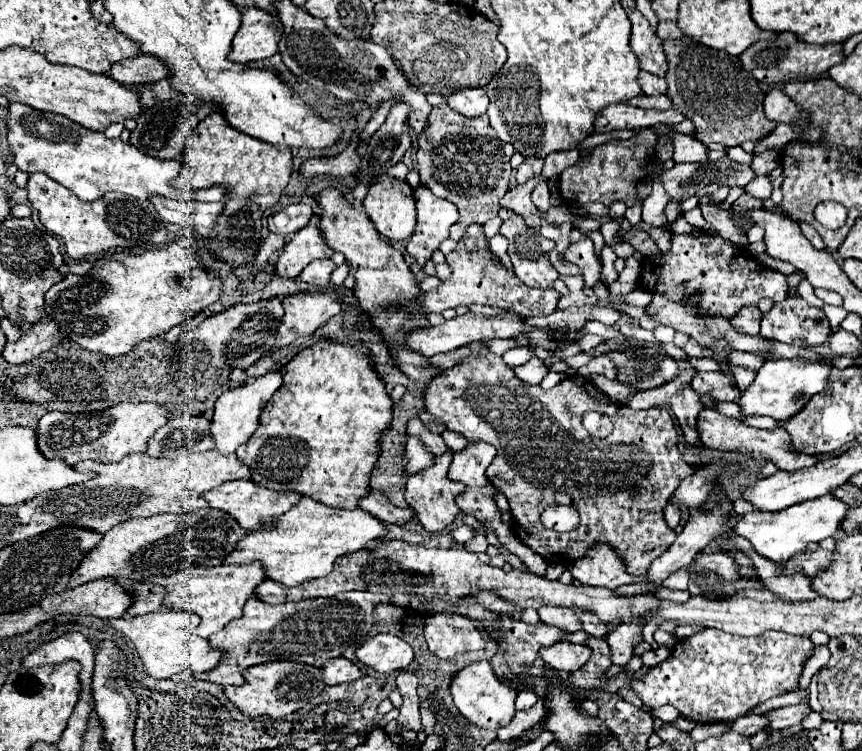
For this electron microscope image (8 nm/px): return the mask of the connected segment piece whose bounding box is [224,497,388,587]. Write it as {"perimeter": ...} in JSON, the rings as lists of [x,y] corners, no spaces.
{"perimeter":[[[302,497],[290,511],[278,517],[272,529],[250,531],[246,539],[236,543],[236,551],[224,563],[252,563],[260,561],[266,567],[266,577],[294,587],[314,577],[326,577],[340,555],[372,549],[388,533],[388,525],[376,521],[372,513],[356,509],[340,509],[324,505],[312,497]]]}

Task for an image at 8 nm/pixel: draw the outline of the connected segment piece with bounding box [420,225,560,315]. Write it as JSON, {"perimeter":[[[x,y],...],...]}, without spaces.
{"perimeter":[[[470,225],[466,235],[458,241],[458,247],[446,255],[446,263],[452,269],[450,279],[442,281],[442,285],[434,291],[424,293],[420,301],[424,303],[424,309],[428,313],[442,313],[444,309],[458,307],[458,305],[492,305],[500,307],[518,315],[548,315],[556,311],[556,303],[560,299],[556,289],[530,289],[526,287],[514,271],[508,271],[504,263],[494,261],[494,255],[488,247],[488,239],[484,235],[482,225]]]}

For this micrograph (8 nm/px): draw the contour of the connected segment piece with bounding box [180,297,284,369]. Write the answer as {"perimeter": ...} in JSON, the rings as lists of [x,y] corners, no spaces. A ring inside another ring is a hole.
{"perimeter":[[[280,297],[260,299],[260,301],[246,303],[246,305],[240,303],[240,305],[234,305],[226,311],[220,311],[208,319],[204,319],[196,331],[186,331],[180,339],[184,343],[202,341],[208,347],[208,351],[212,353],[212,361],[216,367],[246,369],[256,359],[268,355],[270,349],[274,347],[272,335],[276,335],[282,315],[284,315],[284,307],[282,307]]]}

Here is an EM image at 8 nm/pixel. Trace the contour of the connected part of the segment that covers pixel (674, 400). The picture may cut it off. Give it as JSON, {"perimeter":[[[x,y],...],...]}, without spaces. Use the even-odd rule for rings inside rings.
{"perimeter":[[[696,369],[680,371],[676,379],[672,379],[668,385],[662,385],[660,389],[652,391],[636,391],[628,395],[628,401],[624,401],[632,409],[648,409],[650,405],[658,405],[664,409],[672,409],[672,415],[676,415],[682,431],[686,433],[686,441],[692,445],[700,445],[698,433],[696,433],[696,417],[702,411],[700,395],[692,391],[690,379],[694,377]]]}

